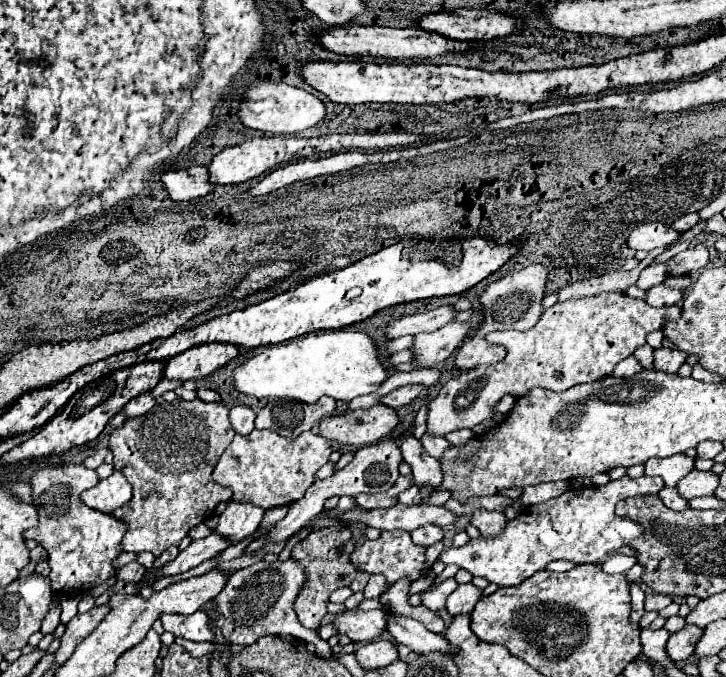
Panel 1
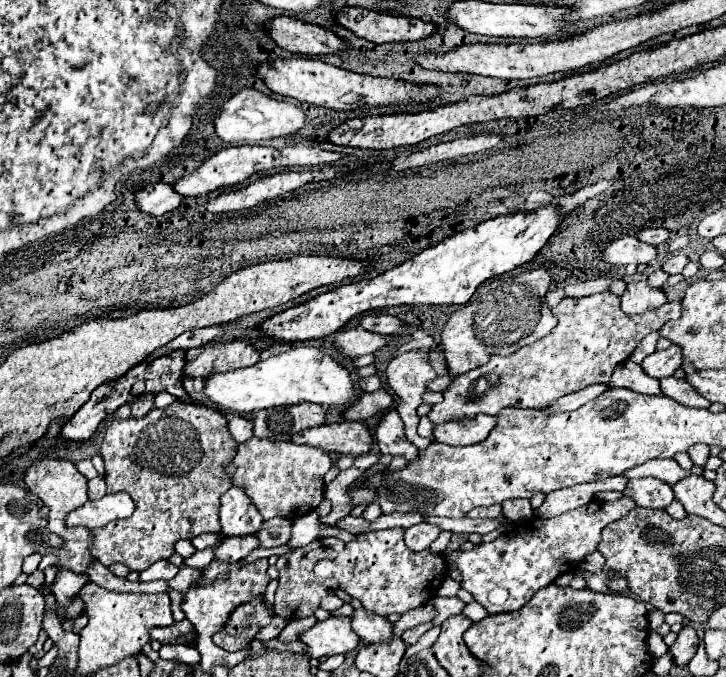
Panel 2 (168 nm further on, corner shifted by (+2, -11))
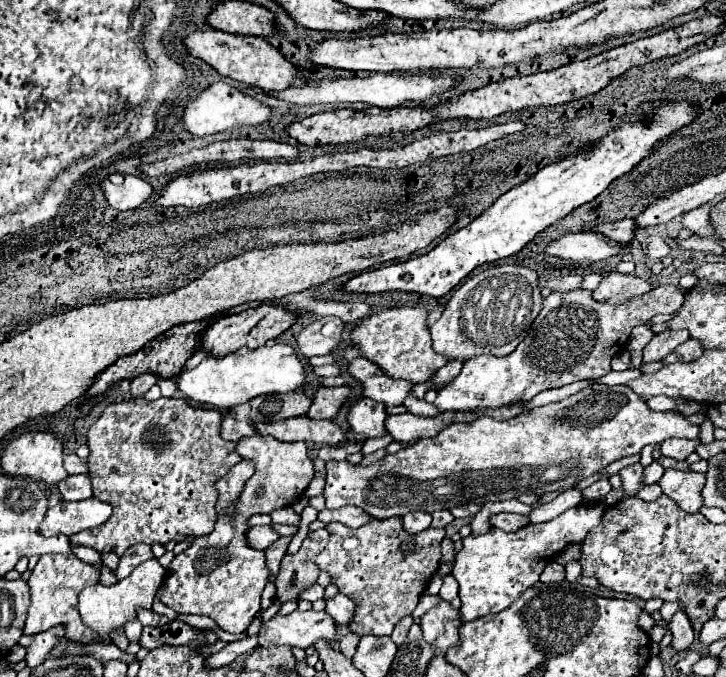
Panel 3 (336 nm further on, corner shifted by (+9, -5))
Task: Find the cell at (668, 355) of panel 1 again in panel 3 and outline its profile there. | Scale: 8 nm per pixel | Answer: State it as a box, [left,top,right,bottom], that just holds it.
[642,330,690,364]

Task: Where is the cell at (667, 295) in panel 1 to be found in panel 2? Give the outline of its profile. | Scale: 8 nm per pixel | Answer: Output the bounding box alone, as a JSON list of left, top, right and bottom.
[621,280,667,314]

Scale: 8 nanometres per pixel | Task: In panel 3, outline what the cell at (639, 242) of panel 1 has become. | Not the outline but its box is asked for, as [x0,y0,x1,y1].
[546,232,624,260]

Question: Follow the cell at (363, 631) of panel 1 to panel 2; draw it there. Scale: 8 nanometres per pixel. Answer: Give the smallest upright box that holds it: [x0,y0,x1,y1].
[299,616,359,658]

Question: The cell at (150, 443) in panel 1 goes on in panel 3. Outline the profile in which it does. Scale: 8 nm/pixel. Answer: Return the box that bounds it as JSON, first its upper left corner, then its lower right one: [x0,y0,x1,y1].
[70,398,242,556]

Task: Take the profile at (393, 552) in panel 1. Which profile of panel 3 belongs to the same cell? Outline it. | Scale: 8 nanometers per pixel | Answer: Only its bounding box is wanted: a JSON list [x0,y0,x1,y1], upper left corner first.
[316,516,444,636]

